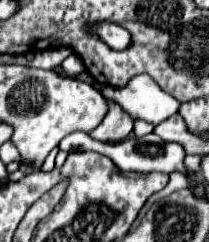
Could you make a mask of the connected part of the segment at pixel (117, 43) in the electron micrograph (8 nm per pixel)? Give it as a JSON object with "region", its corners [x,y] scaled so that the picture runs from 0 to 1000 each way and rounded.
{"region":[[[459,87],[459,95],[431,95],[411,112],[411,136],[488,153],[488,169],[517,178],[555,211],[612,194],[612,178],[622,178],[622,136],[593,112],[536,95],[536,87]]]}

